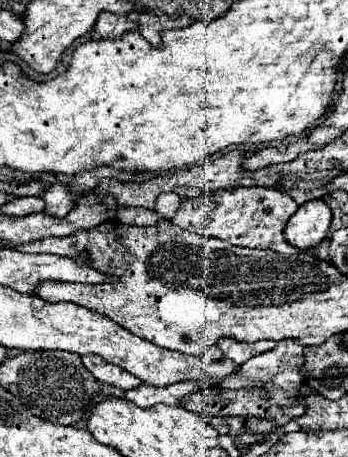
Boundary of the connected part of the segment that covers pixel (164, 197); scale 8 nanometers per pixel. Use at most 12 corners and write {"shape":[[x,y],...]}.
{"shape":[[162,193],[154,211],[172,219],[186,199],[176,193]]}

